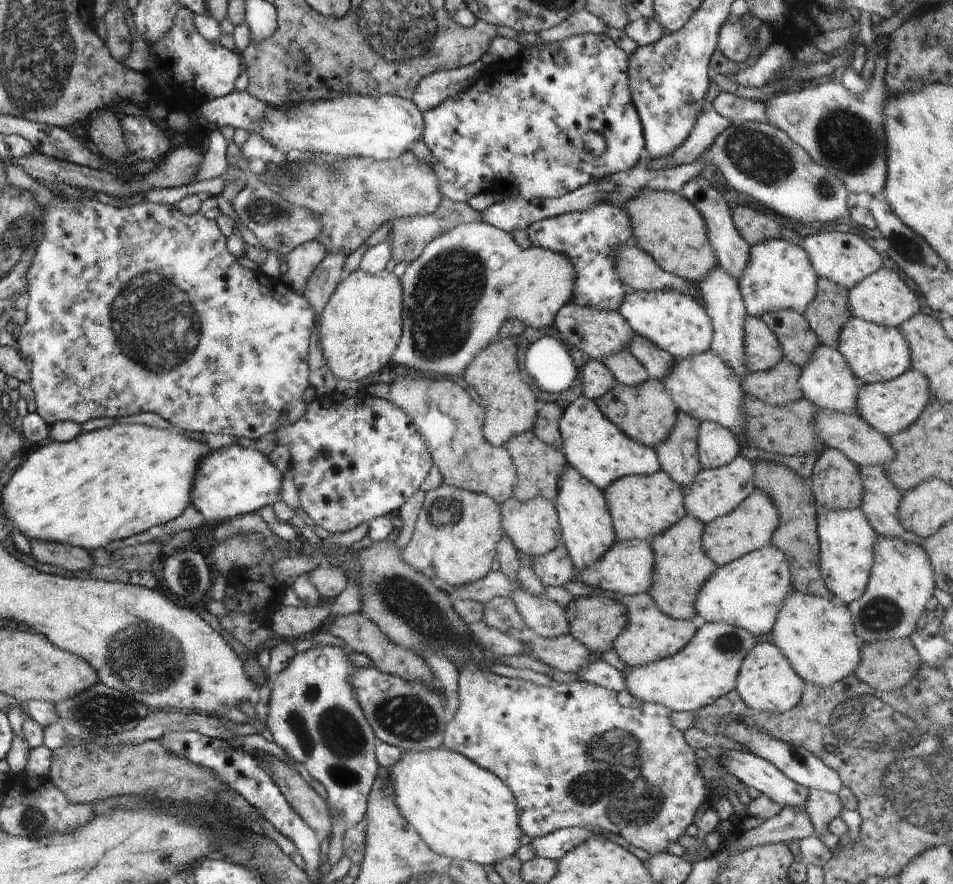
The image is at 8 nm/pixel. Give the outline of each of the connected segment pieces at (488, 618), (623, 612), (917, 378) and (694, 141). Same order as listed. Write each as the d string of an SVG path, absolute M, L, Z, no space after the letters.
M494 597L483 603L483 622L490 628L497 628L502 634L508 634L518 639L521 632L527 628L526 621L520 616L512 598Z
M598 594L575 598L570 604L565 606L565 609L569 633L578 642L588 647L591 652L596 652L599 655L613 648L616 636L622 634L626 624L628 624L628 610L620 602L620 599L614 595Z
M908 369L898 378L884 383L862 383L858 390L858 400L856 400L857 413L872 427L876 432L890 437L908 426L912 426L926 404L931 400L930 390L928 390L928 380L918 370Z
M714 109L706 112L702 111L690 136L674 152L670 152L670 156L658 158L658 160L650 158L650 164L646 164L644 168L662 170L671 166L694 163L697 158L700 158L700 155L711 147L715 138L723 130L726 130L728 125L732 124L734 123L720 116Z

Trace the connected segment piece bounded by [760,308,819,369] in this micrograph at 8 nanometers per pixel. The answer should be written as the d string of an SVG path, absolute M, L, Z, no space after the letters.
M774 308L760 318L776 335L784 357L797 367L804 368L804 364L808 364L812 352L816 351L819 344L818 337L804 315L794 310Z

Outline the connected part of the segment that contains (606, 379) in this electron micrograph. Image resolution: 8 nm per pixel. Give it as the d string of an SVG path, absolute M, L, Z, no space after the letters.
M591 359L582 368L582 394L593 401L616 386L617 380L602 361Z

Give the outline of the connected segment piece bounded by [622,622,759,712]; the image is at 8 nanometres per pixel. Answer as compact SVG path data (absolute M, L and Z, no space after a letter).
M698 622L696 634L682 650L646 666L626 666L626 690L640 702L656 703L672 711L695 711L735 690L742 660L759 638L726 622Z

